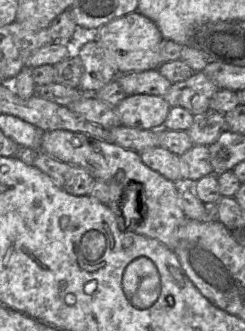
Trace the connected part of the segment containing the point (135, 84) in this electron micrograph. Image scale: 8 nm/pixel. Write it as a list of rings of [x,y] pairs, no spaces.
[[[157,69],[118,74],[114,80],[127,96],[149,94],[163,97],[172,85]]]

